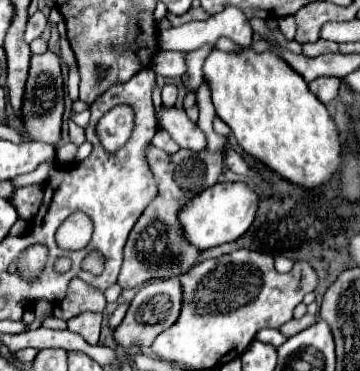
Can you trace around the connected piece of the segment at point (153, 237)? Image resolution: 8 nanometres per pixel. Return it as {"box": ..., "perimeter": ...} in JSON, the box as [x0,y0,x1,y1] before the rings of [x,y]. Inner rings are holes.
{"box":[119,134,227,288],"perimeter":[[[215,134],[215,146],[207,146],[201,152],[191,150],[179,150],[177,154],[167,154],[163,150],[157,150],[155,146],[149,146],[147,150],[147,162],[157,178],[159,194],[155,202],[151,202],[137,224],[133,226],[125,252],[123,252],[123,266],[119,274],[119,284],[123,288],[135,288],[145,284],[151,278],[173,278],[183,276],[187,270],[191,270],[201,256],[201,250],[197,250],[191,242],[185,240],[179,212],[183,208],[183,200],[189,202],[203,190],[217,184],[219,174],[223,170],[223,150],[225,150],[227,138],[221,138]]]}

